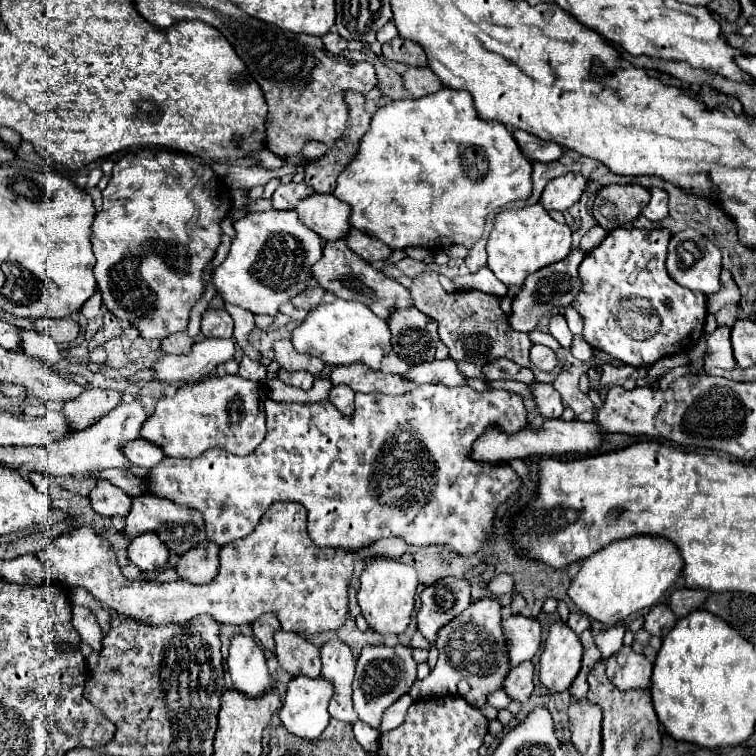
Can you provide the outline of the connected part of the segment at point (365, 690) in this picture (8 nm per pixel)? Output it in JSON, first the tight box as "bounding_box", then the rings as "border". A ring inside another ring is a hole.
{"bounding_box":[352,645,418,729],"border":[[[368,645],[364,647],[356,663],[356,677],[352,685],[354,687],[354,709],[360,715],[360,721],[378,729],[384,711],[394,701],[398,701],[402,695],[406,695],[410,687],[414,685],[416,667],[418,663],[414,661],[410,647],[404,647],[404,645],[396,645],[396,647]]]}

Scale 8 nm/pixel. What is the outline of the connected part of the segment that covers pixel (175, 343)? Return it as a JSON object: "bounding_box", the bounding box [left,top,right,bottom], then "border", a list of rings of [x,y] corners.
{"bounding_box":[162,331,194,355],"border":[[[182,331],[182,333],[174,333],[168,339],[164,339],[162,341],[162,351],[176,353],[176,355],[188,355],[192,345],[194,345],[194,339],[188,337],[186,331]]]}

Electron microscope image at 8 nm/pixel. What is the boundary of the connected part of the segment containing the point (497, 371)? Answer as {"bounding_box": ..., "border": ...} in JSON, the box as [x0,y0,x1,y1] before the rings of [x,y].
{"bounding_box":[484,359,534,383],"border":[[[498,359],[494,363],[488,363],[484,369],[484,375],[488,381],[496,381],[496,379],[512,379],[512,381],[520,381],[520,383],[532,383],[534,375],[530,369],[518,367],[516,363],[510,363],[506,359]]]}

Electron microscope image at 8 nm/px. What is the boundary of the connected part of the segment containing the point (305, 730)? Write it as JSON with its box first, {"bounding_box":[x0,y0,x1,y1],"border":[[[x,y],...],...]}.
{"bounding_box":[280,679,332,741],"border":[[[292,679],[286,691],[286,699],[280,713],[286,731],[300,739],[314,741],[322,735],[330,721],[328,701],[332,699],[332,687],[326,679]]]}

